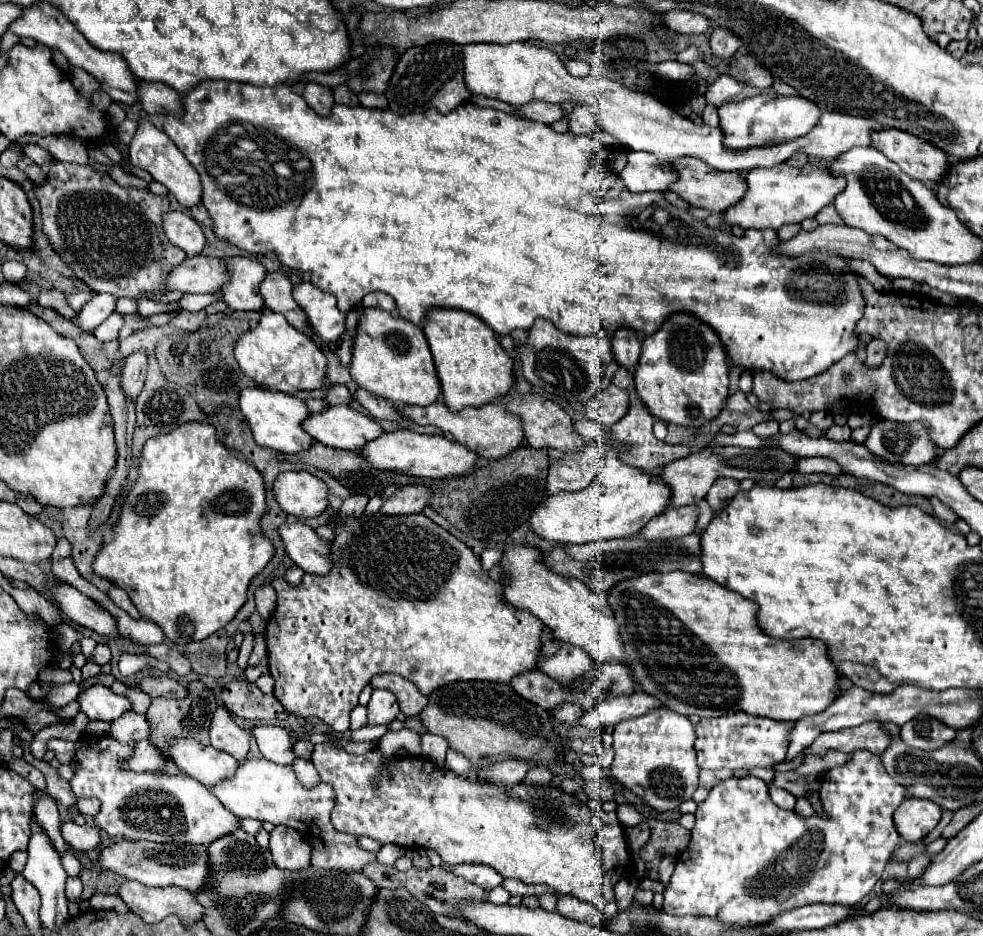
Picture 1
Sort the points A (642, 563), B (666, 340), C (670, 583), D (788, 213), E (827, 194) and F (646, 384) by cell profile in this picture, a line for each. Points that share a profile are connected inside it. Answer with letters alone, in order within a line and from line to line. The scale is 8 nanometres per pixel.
A
B F
C
D E

